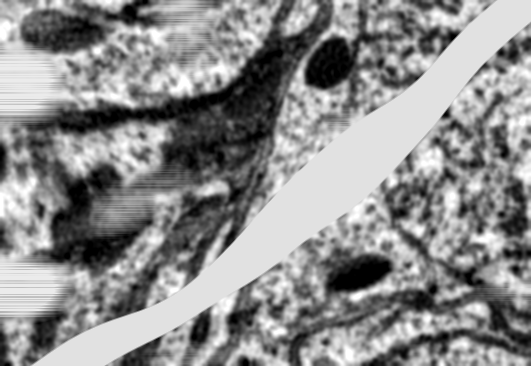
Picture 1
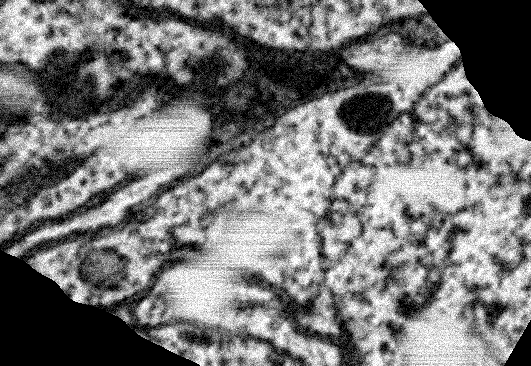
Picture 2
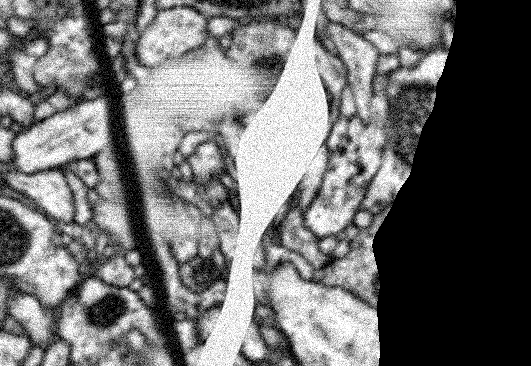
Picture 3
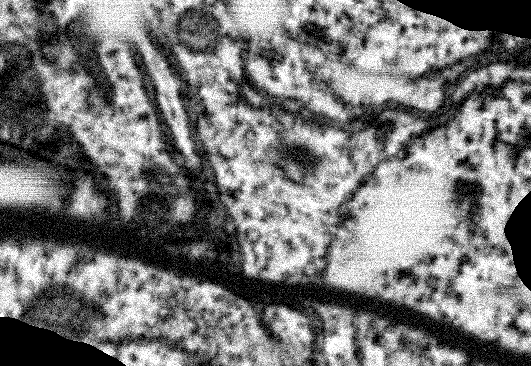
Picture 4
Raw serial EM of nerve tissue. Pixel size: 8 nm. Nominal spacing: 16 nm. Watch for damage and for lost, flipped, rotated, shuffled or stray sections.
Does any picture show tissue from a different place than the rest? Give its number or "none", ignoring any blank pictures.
3

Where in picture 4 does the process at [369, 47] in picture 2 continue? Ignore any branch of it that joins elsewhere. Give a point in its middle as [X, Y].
[283, 323]

